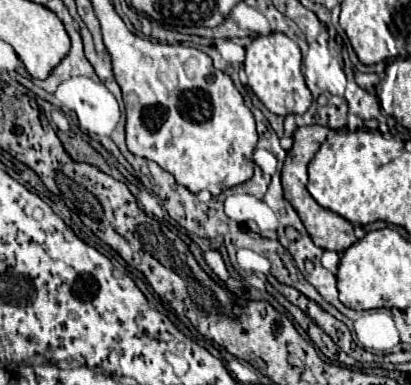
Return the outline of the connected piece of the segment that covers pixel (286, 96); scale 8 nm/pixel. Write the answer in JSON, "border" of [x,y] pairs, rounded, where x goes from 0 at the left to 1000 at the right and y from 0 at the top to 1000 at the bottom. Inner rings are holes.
{"border":[[[659,83],[650,94],[625,94],[601,119],[596,187],[606,203],[606,229],[616,244],[674,301],[742,296],[757,275],[757,239],[732,192],[732,130],[727,119],[684,83]]]}

